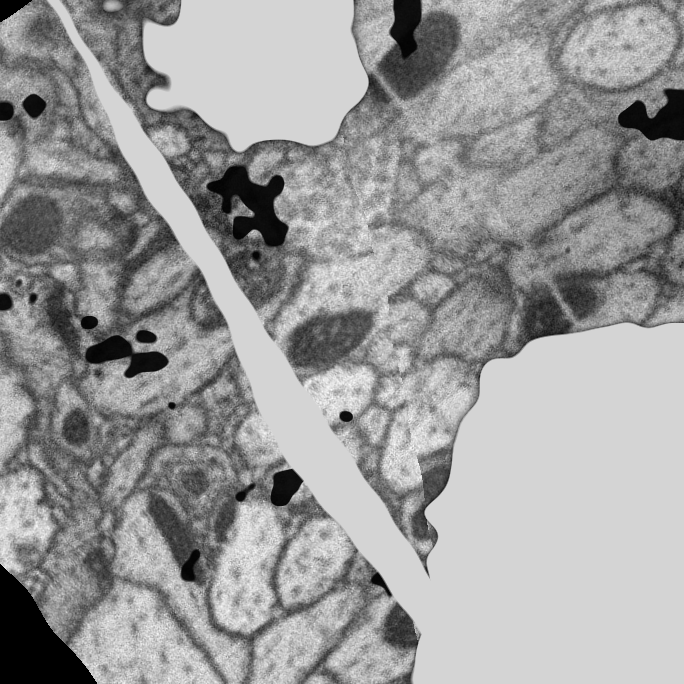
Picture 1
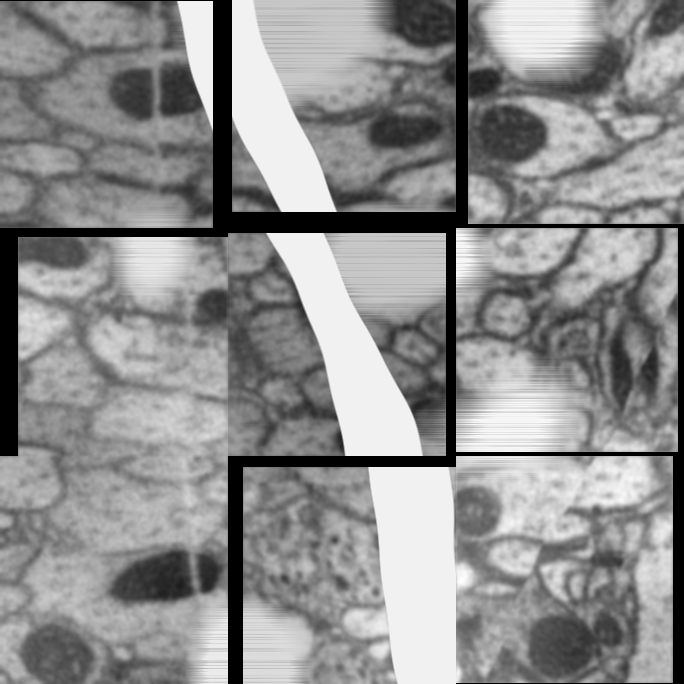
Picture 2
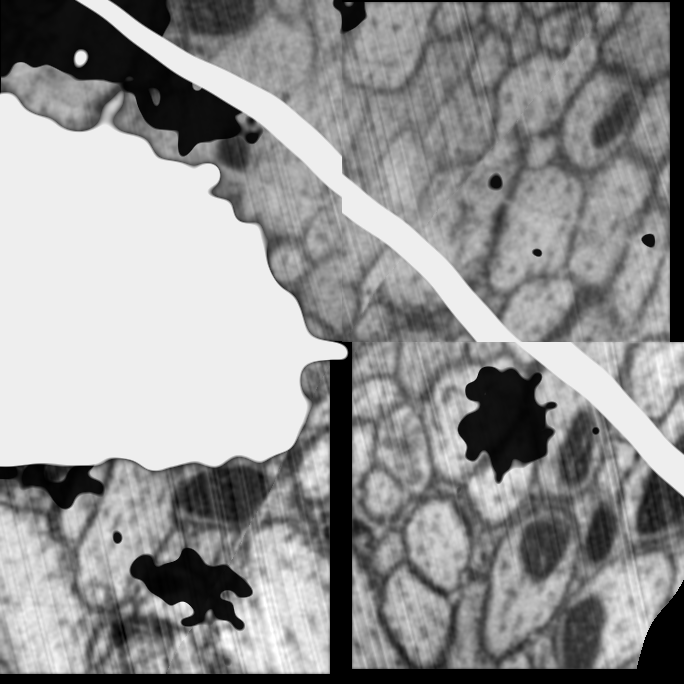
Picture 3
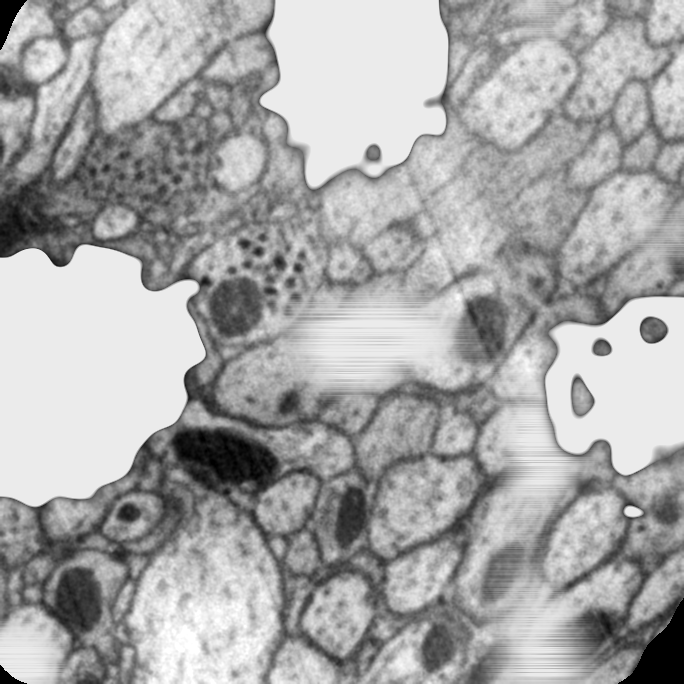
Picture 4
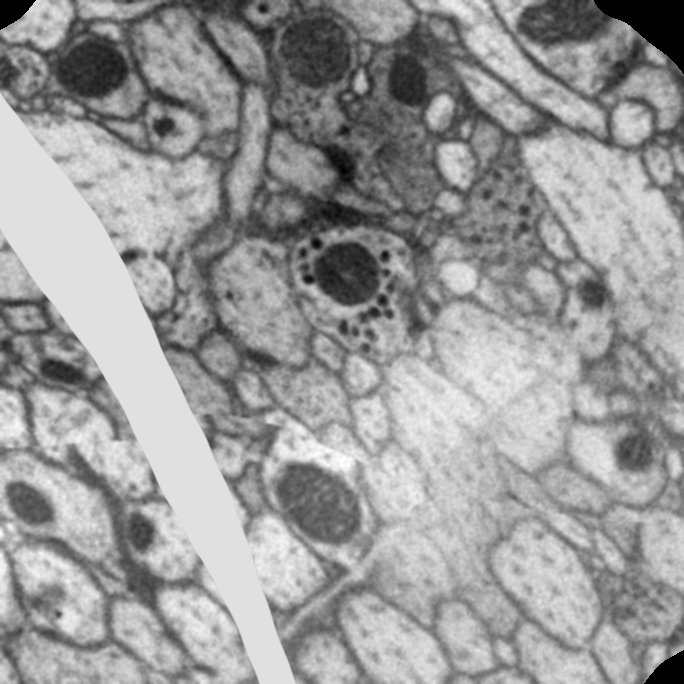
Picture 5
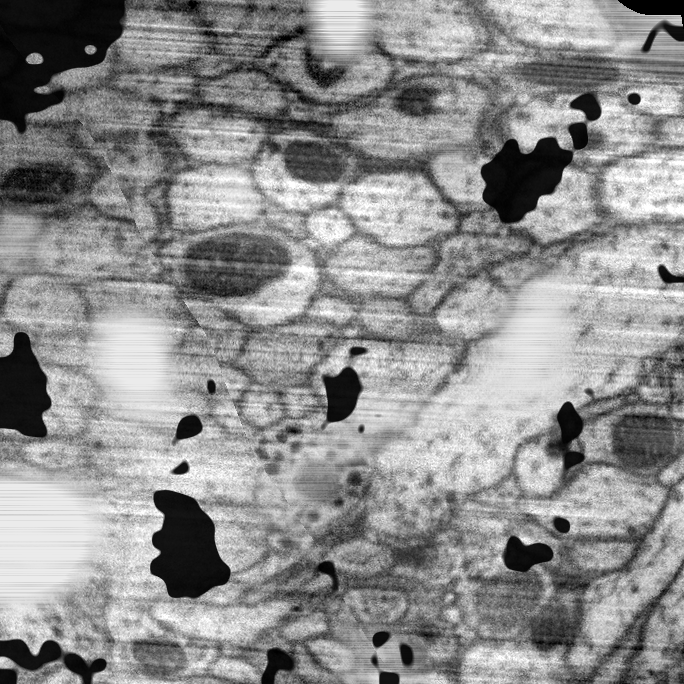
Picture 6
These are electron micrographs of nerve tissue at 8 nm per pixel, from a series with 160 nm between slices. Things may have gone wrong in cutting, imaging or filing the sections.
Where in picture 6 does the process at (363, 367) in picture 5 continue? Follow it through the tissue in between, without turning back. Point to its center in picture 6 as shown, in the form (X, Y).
(263, 407)

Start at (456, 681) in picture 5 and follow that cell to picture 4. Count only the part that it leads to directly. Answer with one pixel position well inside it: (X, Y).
(640, 154)

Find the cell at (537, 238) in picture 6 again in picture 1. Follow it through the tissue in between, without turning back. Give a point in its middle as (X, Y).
(312, 561)

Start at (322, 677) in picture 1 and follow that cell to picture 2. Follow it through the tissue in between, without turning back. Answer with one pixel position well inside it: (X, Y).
(639, 127)

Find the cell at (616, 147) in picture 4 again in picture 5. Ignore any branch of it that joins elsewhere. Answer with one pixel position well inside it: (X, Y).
(468, 644)

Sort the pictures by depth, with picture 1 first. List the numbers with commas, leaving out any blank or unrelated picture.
1, 2, 3, 4, 5, 6

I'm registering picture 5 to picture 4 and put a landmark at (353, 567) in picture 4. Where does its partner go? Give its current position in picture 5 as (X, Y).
(31, 374)

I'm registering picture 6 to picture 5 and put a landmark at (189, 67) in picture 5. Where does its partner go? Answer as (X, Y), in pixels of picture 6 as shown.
(577, 503)

